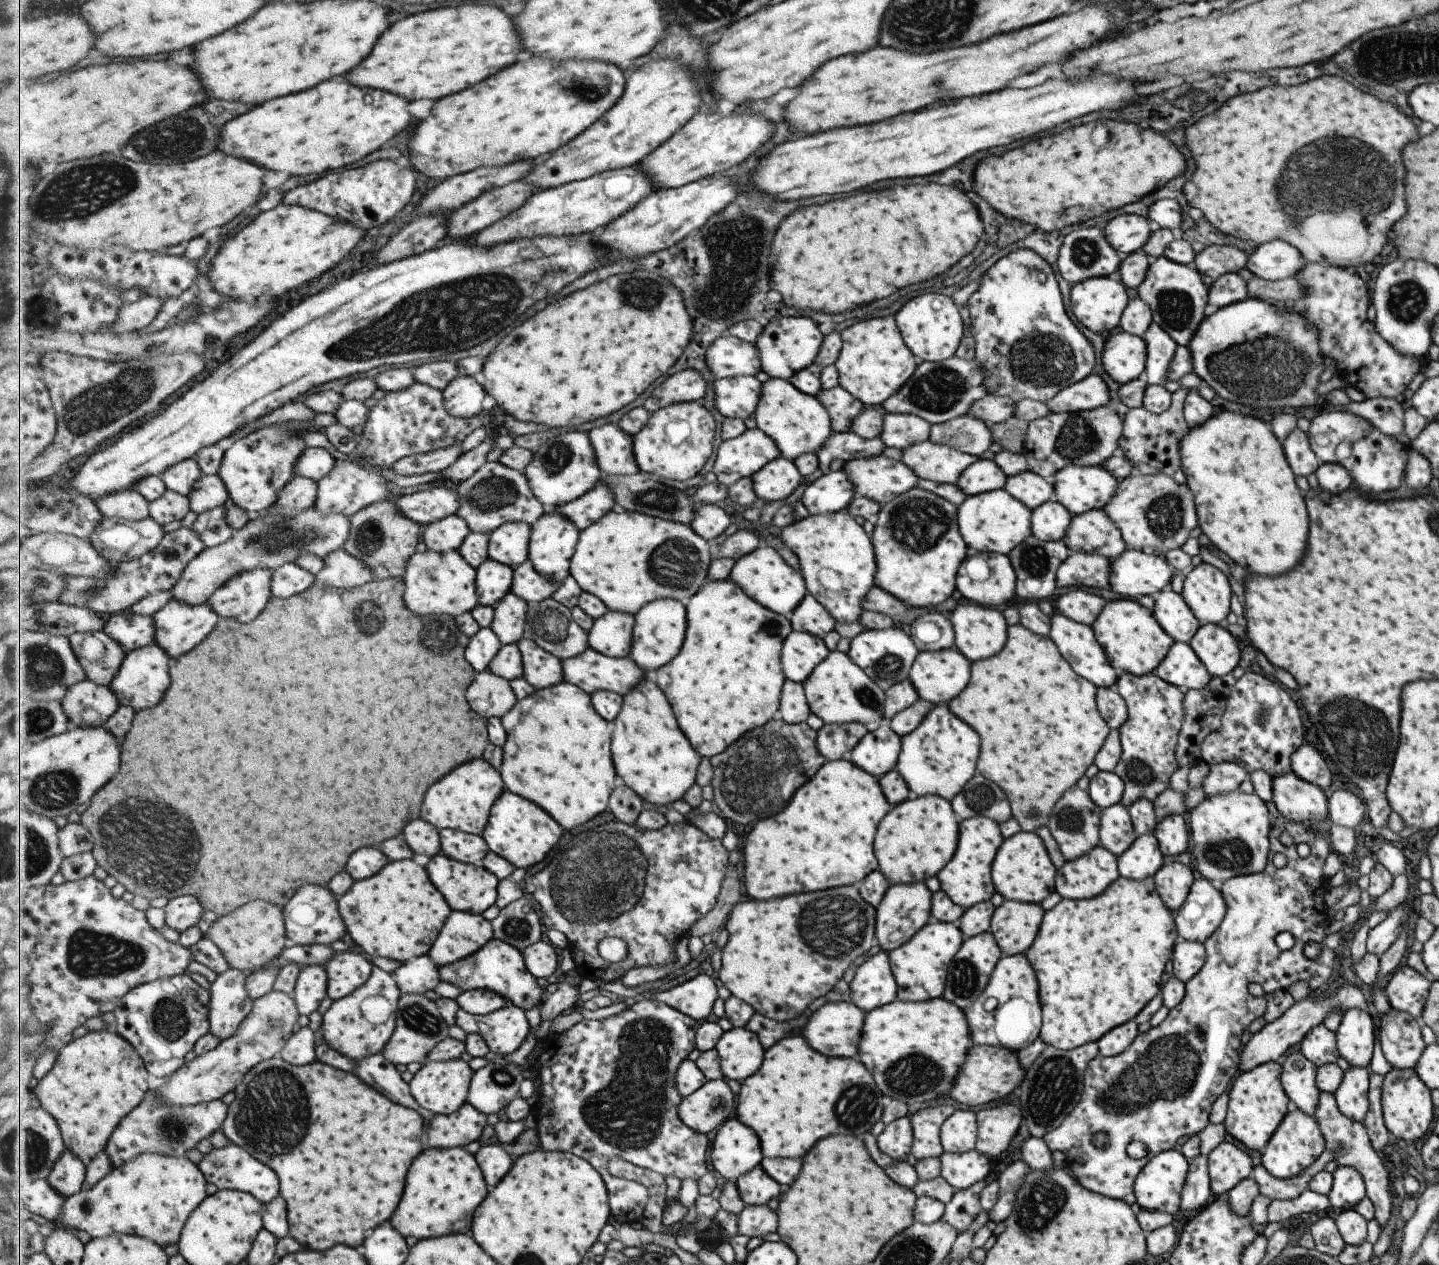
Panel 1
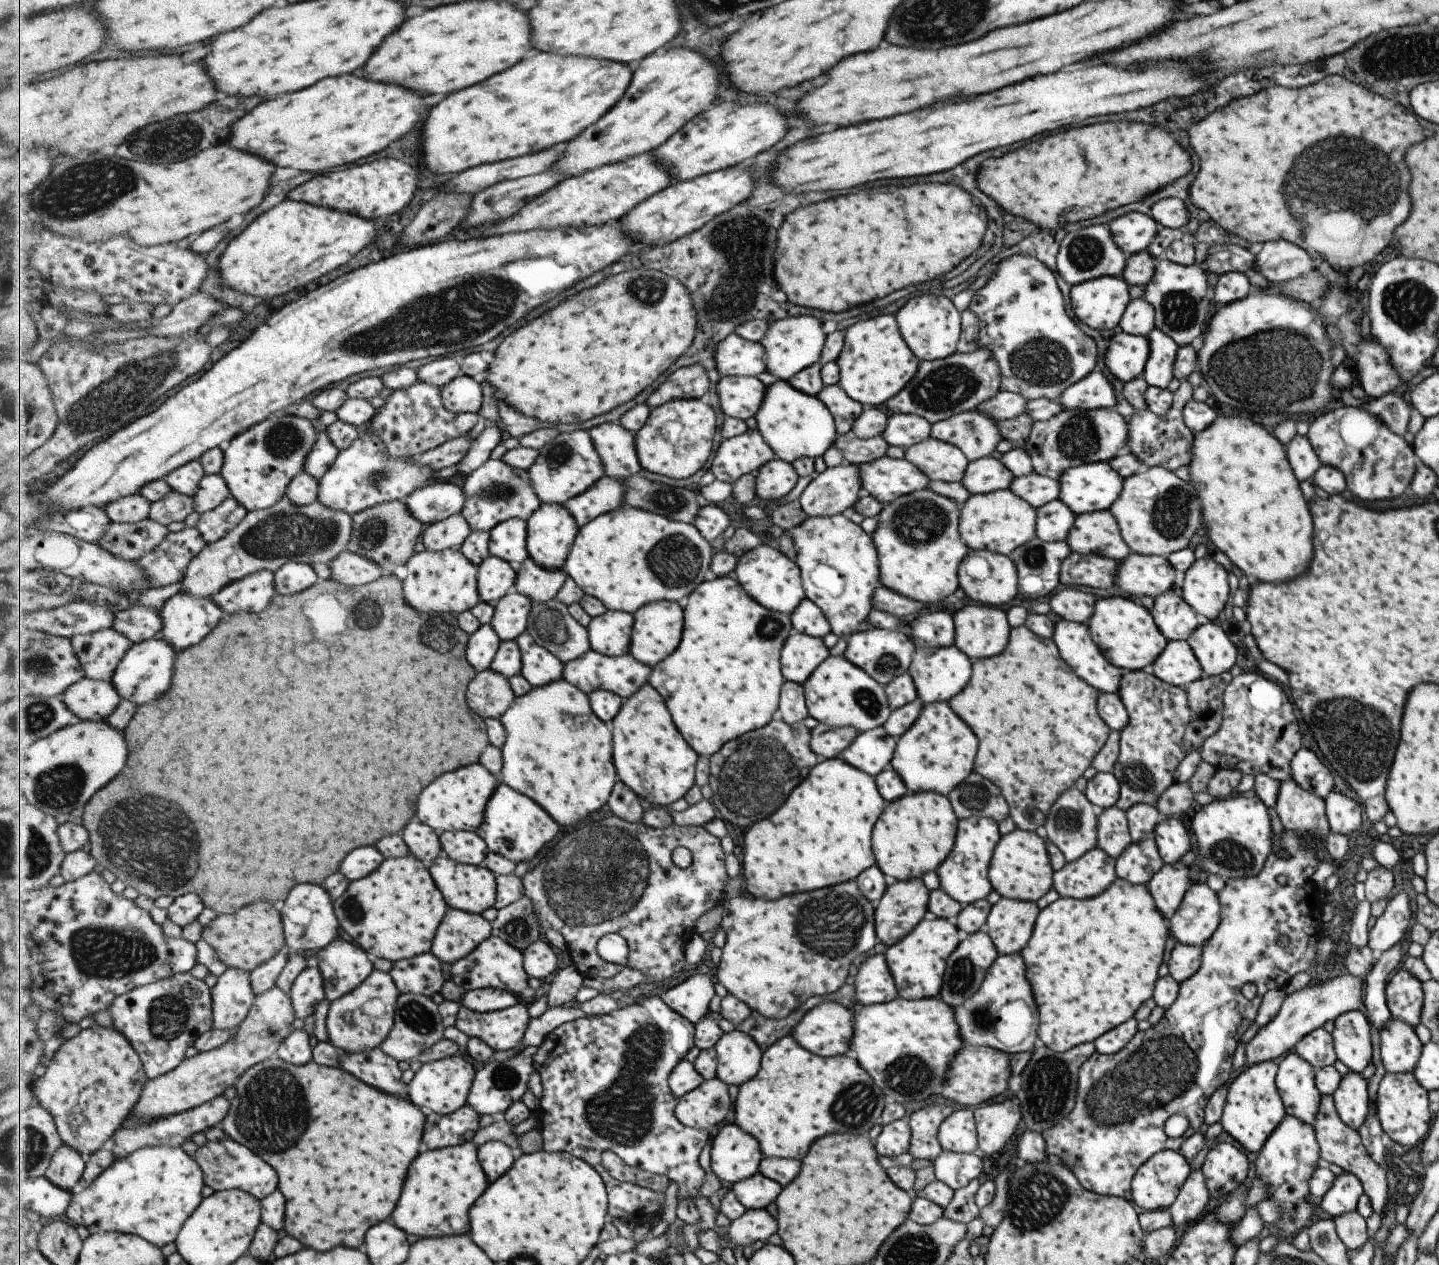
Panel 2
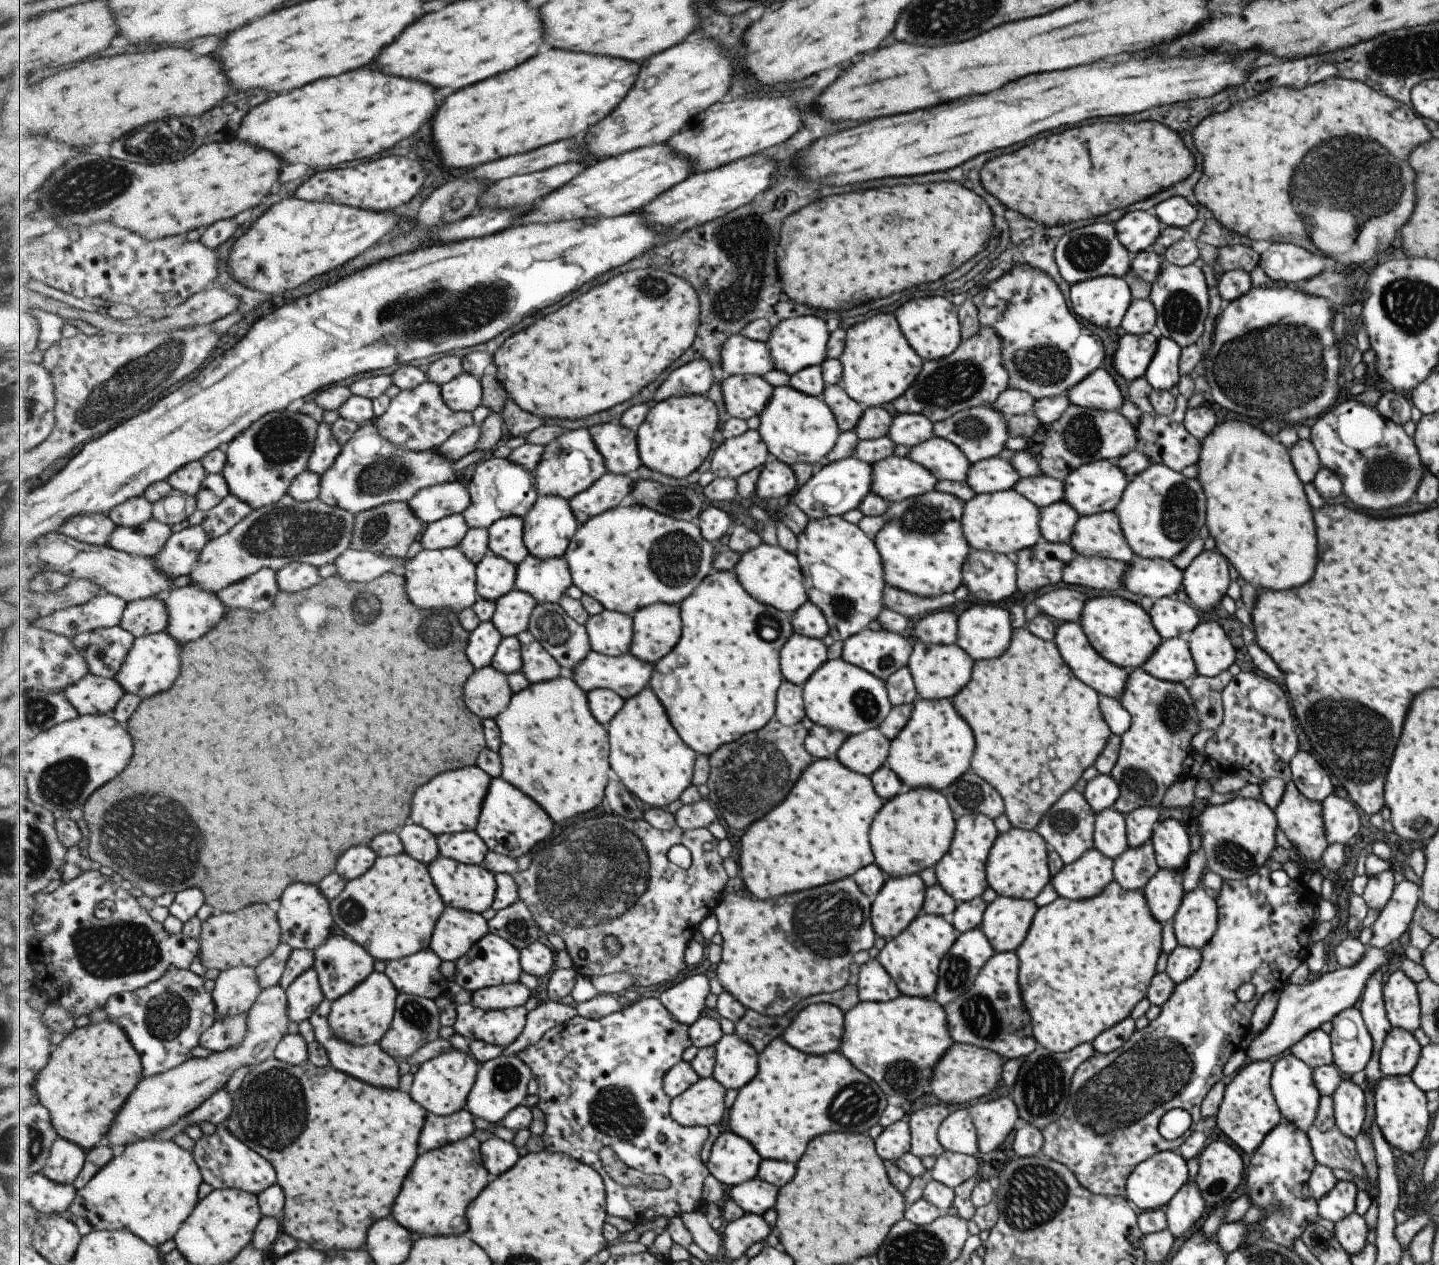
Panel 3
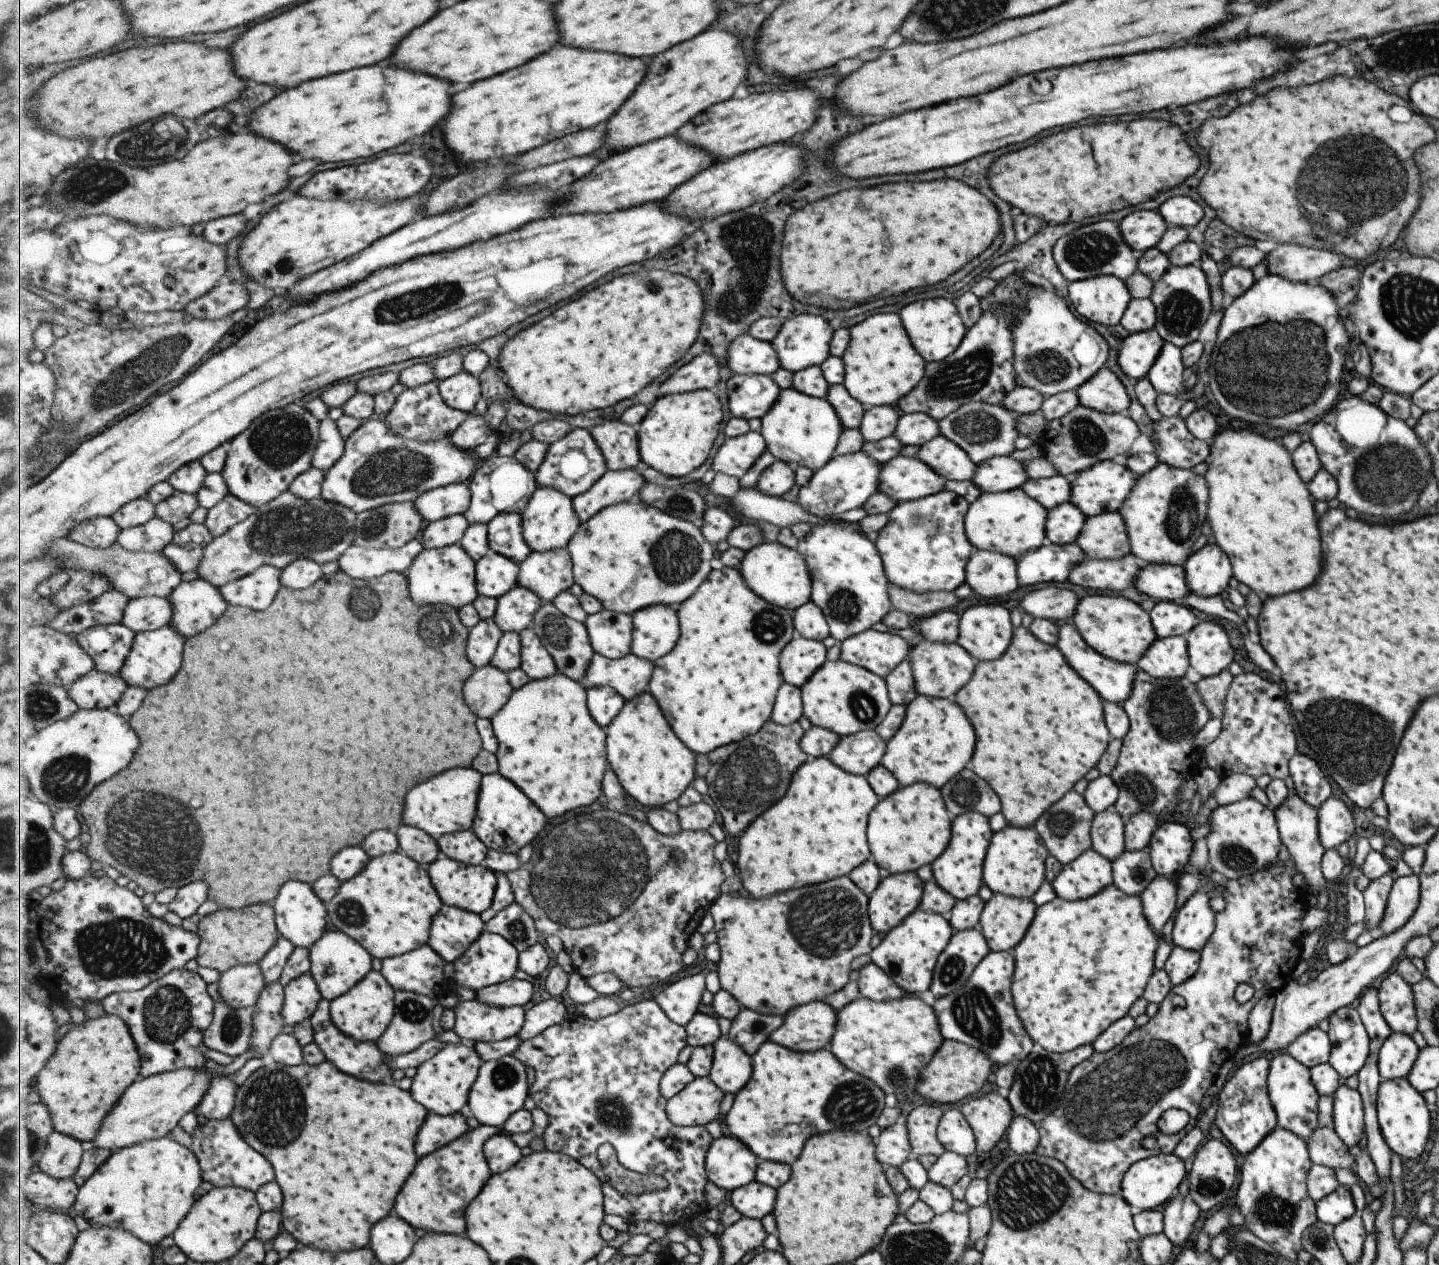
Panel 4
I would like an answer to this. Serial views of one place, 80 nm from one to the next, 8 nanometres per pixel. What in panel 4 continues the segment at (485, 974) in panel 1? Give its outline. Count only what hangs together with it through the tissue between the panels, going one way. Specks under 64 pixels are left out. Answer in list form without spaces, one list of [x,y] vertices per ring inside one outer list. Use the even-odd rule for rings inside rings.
[[[485,930],[469,950],[454,960],[453,964],[455,968],[453,979],[456,984],[477,992],[488,986],[515,979],[515,974],[520,969],[520,950],[504,936]]]

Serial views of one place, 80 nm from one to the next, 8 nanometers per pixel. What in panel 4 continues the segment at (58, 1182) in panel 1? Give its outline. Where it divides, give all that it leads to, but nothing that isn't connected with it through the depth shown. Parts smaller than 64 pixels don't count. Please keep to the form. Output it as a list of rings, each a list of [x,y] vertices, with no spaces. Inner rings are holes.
[[[53,1131],[38,1170],[56,1179],[73,1179],[80,1169],[87,1145],[76,1138]]]

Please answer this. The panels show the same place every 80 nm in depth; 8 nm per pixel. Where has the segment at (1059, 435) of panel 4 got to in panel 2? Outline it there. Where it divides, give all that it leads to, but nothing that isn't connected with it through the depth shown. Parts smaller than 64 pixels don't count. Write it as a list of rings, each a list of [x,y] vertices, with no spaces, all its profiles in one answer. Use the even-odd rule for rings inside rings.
[[[1113,408],[1074,411],[1061,409],[1047,420],[1031,425],[1025,442],[1020,446],[1029,457],[1033,472],[1057,480],[1066,469],[1080,464],[1107,462],[1115,451],[1123,448],[1127,423]]]

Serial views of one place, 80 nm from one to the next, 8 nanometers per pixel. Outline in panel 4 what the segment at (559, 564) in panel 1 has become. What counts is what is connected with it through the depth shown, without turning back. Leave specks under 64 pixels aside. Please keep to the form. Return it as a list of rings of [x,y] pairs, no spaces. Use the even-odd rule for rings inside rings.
[[[539,486],[528,508],[522,512],[522,516],[524,517],[525,540],[533,551],[540,553],[567,549],[582,523],[574,507],[573,499],[553,487]]]

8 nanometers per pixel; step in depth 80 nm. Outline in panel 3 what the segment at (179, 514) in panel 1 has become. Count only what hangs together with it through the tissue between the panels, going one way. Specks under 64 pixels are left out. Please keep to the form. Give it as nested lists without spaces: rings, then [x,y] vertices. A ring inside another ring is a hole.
[[[173,489],[173,492],[154,503],[153,516],[159,522],[173,526],[187,520],[198,509],[196,497]]]

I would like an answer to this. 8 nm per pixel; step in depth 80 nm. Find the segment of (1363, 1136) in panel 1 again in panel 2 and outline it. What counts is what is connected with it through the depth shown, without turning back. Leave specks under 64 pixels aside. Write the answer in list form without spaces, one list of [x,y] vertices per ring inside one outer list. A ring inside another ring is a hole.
[[[1320,1095],[1320,1101],[1317,1105],[1317,1114],[1311,1124],[1315,1132],[1315,1141],[1319,1150],[1318,1157],[1329,1164],[1336,1164],[1343,1171],[1354,1174],[1361,1183],[1365,1196],[1369,1199],[1372,1206],[1372,1212],[1382,1216],[1388,1200],[1388,1182],[1386,1181],[1386,1172],[1384,1166],[1377,1164],[1366,1151],[1361,1142],[1361,1137],[1357,1130],[1344,1124],[1337,1116],[1334,1109],[1334,1102],[1330,1095]]]

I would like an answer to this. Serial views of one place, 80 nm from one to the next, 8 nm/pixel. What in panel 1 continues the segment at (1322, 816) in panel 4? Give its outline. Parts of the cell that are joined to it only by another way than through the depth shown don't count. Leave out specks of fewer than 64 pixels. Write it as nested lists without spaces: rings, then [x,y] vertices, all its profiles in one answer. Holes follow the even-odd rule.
[[[1338,789],[1327,797],[1326,814],[1333,825],[1352,829],[1363,820],[1365,803],[1351,791]]]

